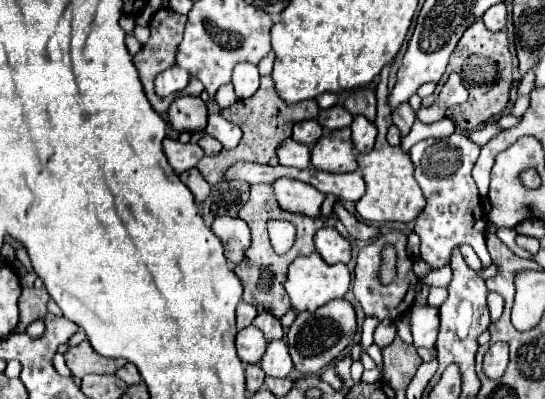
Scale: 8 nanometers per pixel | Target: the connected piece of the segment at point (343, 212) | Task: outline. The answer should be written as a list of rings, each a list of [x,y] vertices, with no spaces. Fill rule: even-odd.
[[[335,201],[335,205],[333,205],[333,213],[339,217],[339,221],[345,225],[345,229],[349,231],[349,235],[351,235],[353,239],[369,241],[369,239],[373,239],[373,237],[379,233],[377,227],[367,225],[367,223],[359,221],[357,217],[353,217],[353,215],[341,205],[341,201]]]

